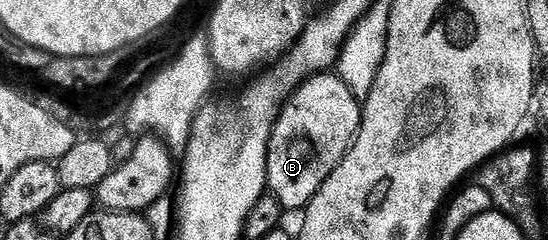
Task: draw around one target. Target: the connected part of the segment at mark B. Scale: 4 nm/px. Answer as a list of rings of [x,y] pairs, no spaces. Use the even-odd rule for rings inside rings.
[[[338,74],[311,76],[296,88],[283,107],[283,113],[279,115],[279,120],[275,124],[271,141],[267,144],[267,188],[284,209],[306,209],[308,202],[317,194],[317,190],[321,190],[325,178],[333,174],[335,167],[351,149],[351,143],[355,140],[362,121],[361,101],[352,94],[349,86],[345,86],[345,82],[341,82]]]

